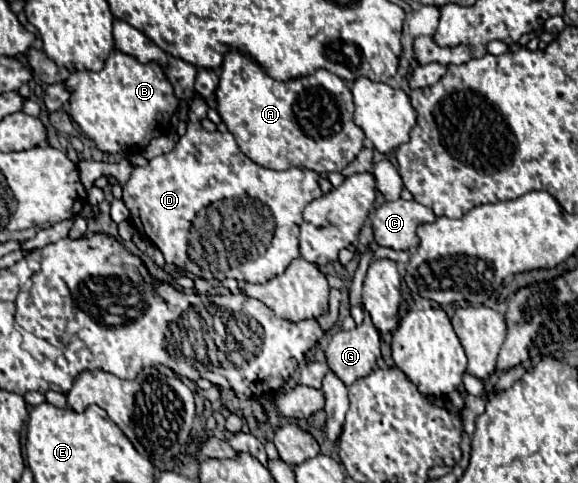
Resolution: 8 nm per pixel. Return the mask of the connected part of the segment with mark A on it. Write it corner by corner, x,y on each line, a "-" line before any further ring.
230,51
222,63
216,99
218,113
240,151
268,169
298,167
320,175
342,171
364,147
364,131
352,119
352,93
340,77
326,69
292,81
276,81
250,57

